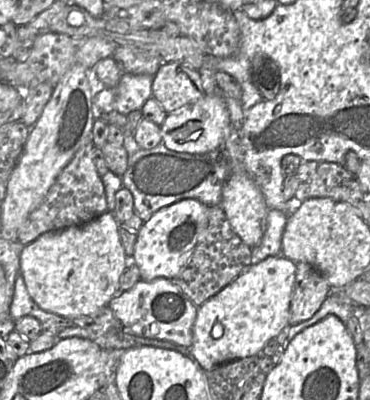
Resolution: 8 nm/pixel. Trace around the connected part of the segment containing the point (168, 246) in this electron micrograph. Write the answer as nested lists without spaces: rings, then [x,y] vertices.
[[[184,199],[155,212],[137,232],[134,253],[131,257],[139,268],[141,280],[152,281],[156,278],[175,279],[191,258],[207,225],[207,206],[195,199]]]

